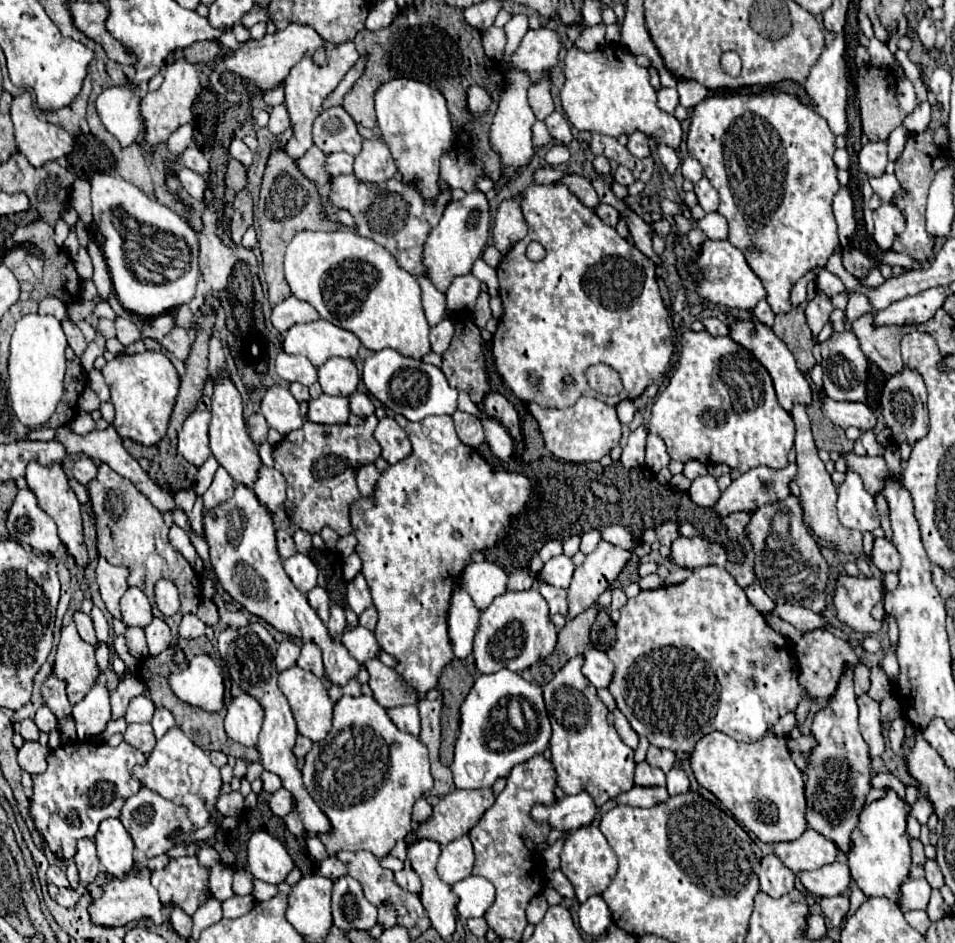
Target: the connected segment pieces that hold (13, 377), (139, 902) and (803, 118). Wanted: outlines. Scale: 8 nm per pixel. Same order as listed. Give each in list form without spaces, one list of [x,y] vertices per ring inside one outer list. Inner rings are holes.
[[[25,315],[17,321],[9,353],[9,395],[15,417],[25,427],[37,427],[51,419],[63,395],[67,339],[61,323],[51,315]]]
[[[141,871],[139,875],[127,875],[123,879],[113,879],[101,899],[93,901],[89,911],[91,911],[91,917],[93,917],[93,923],[95,925],[105,925],[105,927],[121,927],[121,925],[127,925],[129,921],[135,921],[135,919],[143,919],[143,917],[149,917],[153,919],[157,925],[165,923],[171,915],[171,907],[165,907],[161,905],[159,897],[157,897],[157,891],[155,887],[151,885],[149,881],[151,877],[151,871]]]
[[[775,88],[764,90],[755,94],[734,93],[729,95],[714,94],[713,97],[703,99],[695,109],[693,109],[693,117],[691,117],[691,127],[689,127],[689,137],[687,137],[687,151],[689,157],[697,159],[703,167],[703,175],[709,179],[709,183],[717,189],[719,193],[719,213],[729,221],[729,239],[731,245],[737,247],[743,255],[747,265],[751,267],[751,271],[761,279],[765,291],[767,291],[767,303],[771,305],[771,309],[775,313],[787,313],[793,307],[789,305],[789,291],[791,287],[813,267],[825,267],[831,253],[839,247],[839,239],[837,239],[837,223],[831,211],[831,199],[833,195],[839,191],[839,181],[837,181],[837,167],[833,163],[833,153],[835,153],[835,135],[831,133],[827,121],[823,121],[823,117],[819,117],[819,113],[815,113],[815,109],[811,109],[809,105],[803,105],[797,97],[783,93],[783,91]]]

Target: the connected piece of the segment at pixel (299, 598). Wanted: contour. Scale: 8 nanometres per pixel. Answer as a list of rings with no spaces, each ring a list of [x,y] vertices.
[[[237,485],[235,495],[225,505],[203,513],[203,527],[211,553],[211,565],[215,569],[219,585],[249,613],[265,619],[275,629],[303,641],[315,641],[323,651],[325,673],[329,675],[331,683],[347,685],[347,681],[359,673],[361,665],[337,639],[329,637],[327,627],[307,603],[305,593],[301,593],[291,583],[277,553],[273,515],[257,499],[255,491],[247,485]]]

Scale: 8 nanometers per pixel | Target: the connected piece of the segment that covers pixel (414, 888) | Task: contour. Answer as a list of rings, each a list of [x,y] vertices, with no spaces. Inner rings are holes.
[[[405,865],[403,871],[397,871],[395,873],[395,883],[403,891],[409,891],[409,893],[419,893],[419,889],[421,889],[421,881],[419,881],[417,873],[409,865]]]

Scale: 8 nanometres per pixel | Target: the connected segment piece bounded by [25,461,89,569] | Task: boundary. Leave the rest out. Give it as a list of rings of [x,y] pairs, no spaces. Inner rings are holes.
[[[31,461],[27,465],[27,483],[29,483],[29,489],[37,495],[39,499],[39,505],[43,511],[47,511],[57,527],[59,527],[59,537],[61,537],[61,543],[67,547],[67,553],[77,561],[77,565],[81,569],[85,569],[89,565],[89,559],[87,559],[87,547],[83,545],[83,517],[81,517],[81,503],[77,501],[75,493],[71,491],[69,483],[67,483],[67,477],[63,473],[63,467],[61,465],[53,465],[53,467],[43,467],[35,461]]]

